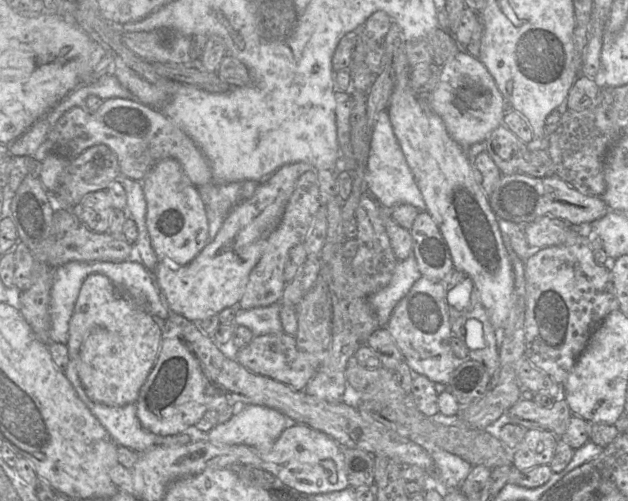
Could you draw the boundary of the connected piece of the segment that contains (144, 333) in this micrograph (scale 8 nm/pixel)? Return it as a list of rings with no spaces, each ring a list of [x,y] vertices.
[[[98,273],[87,276],[70,319],[67,347],[69,360],[74,362],[83,388],[92,401],[115,407],[136,402],[156,362],[162,342],[163,322],[118,292],[107,276]]]

